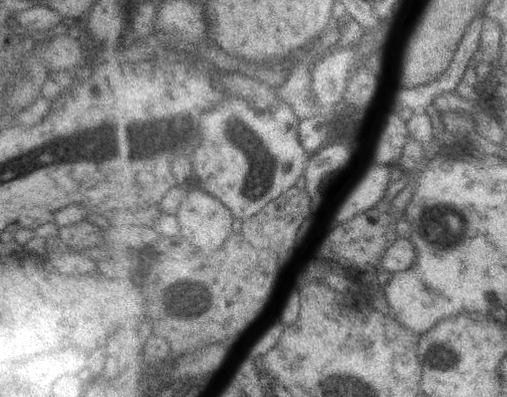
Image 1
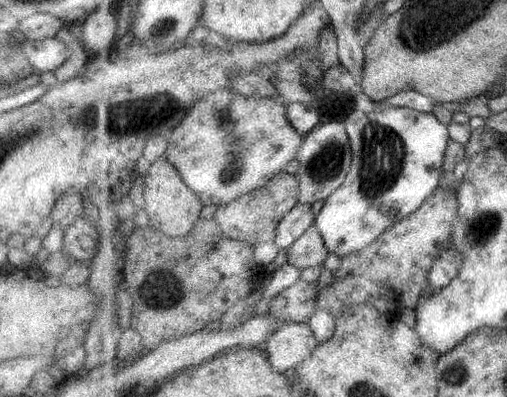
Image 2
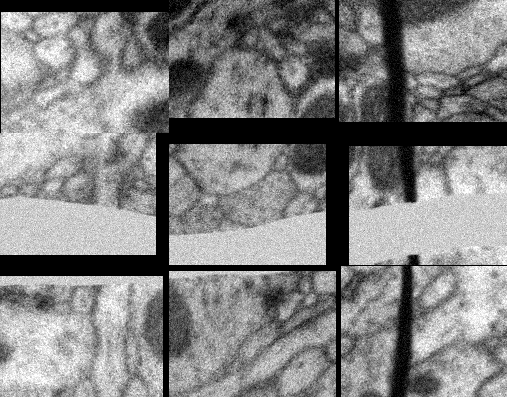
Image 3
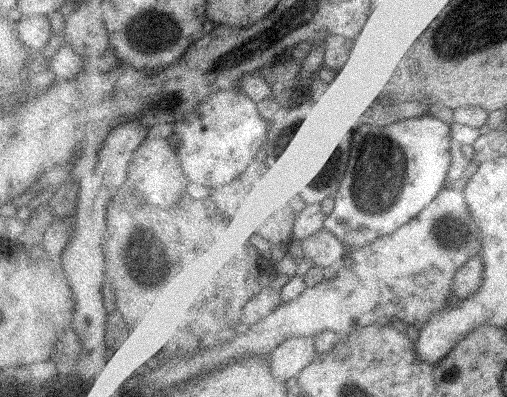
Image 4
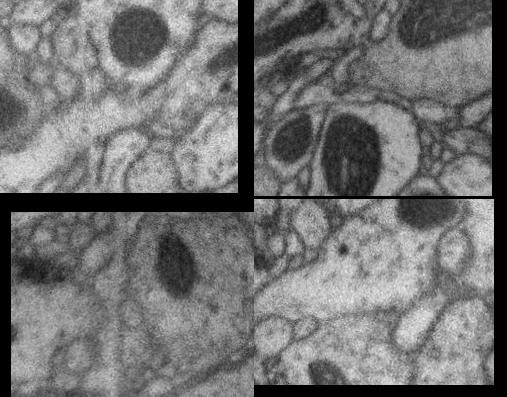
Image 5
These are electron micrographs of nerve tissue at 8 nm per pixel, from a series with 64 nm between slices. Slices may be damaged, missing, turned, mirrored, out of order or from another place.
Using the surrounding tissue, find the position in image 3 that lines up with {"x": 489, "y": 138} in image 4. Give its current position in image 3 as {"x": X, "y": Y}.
{"x": 456, "y": 97}

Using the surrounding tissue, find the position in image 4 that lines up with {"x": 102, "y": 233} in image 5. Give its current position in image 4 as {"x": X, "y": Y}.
{"x": 65, "y": 210}

